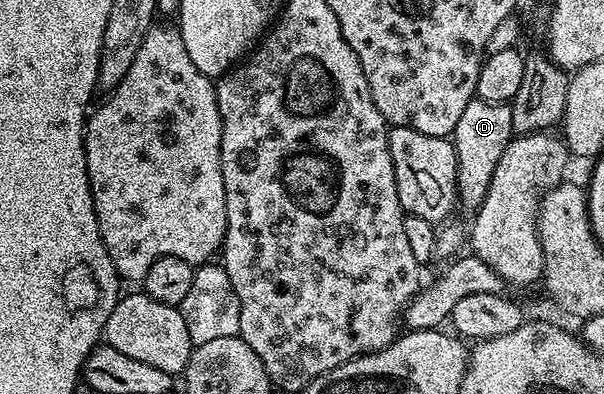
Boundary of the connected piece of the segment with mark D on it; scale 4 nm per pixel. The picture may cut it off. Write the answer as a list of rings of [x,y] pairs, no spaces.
[[[474,97],[469,104],[465,104],[465,112],[461,120],[457,120],[453,135],[457,168],[455,193],[460,207],[475,212],[483,205],[489,184],[493,180],[493,172],[497,172],[497,164],[501,164],[501,152],[505,152],[514,134],[513,112],[508,103]]]

